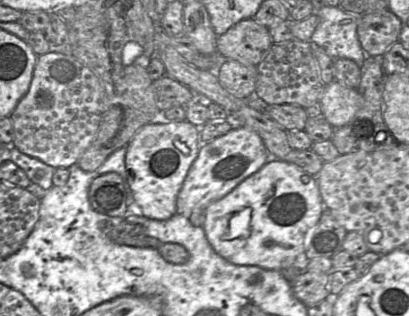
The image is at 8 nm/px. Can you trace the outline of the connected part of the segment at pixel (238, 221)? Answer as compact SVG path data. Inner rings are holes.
M278 159L268 161L226 196L210 203L202 227L211 247L228 262L281 271L304 254L305 236L324 210L316 177Z

